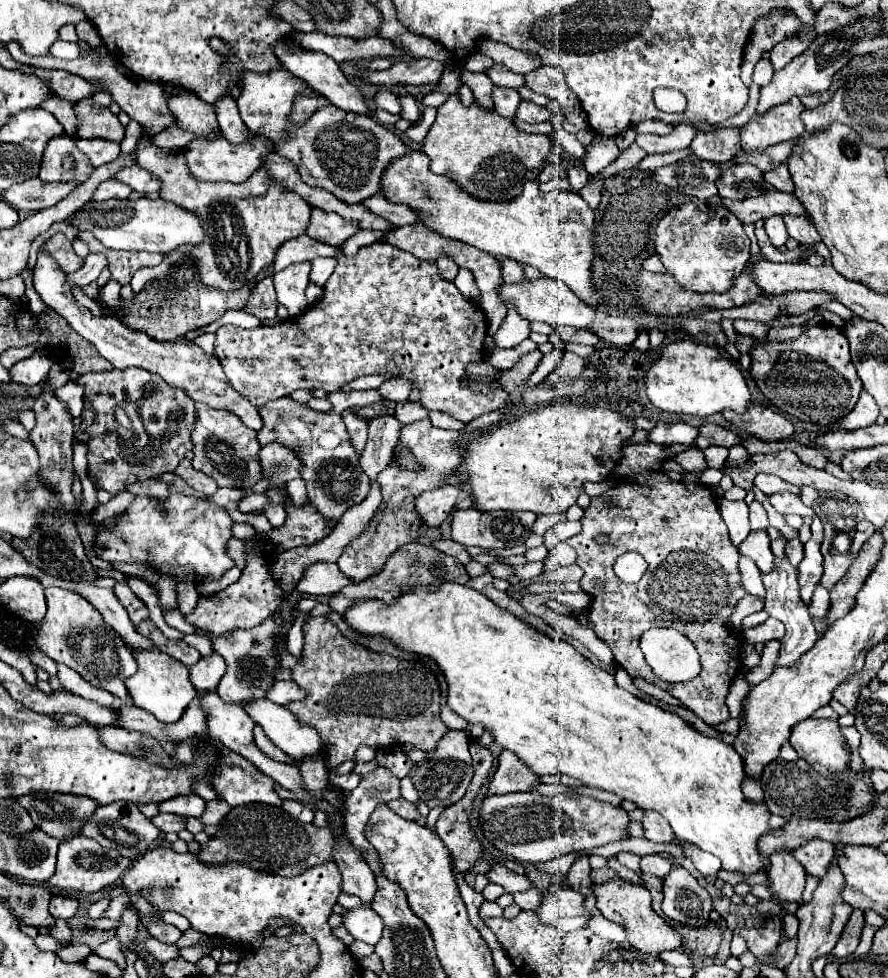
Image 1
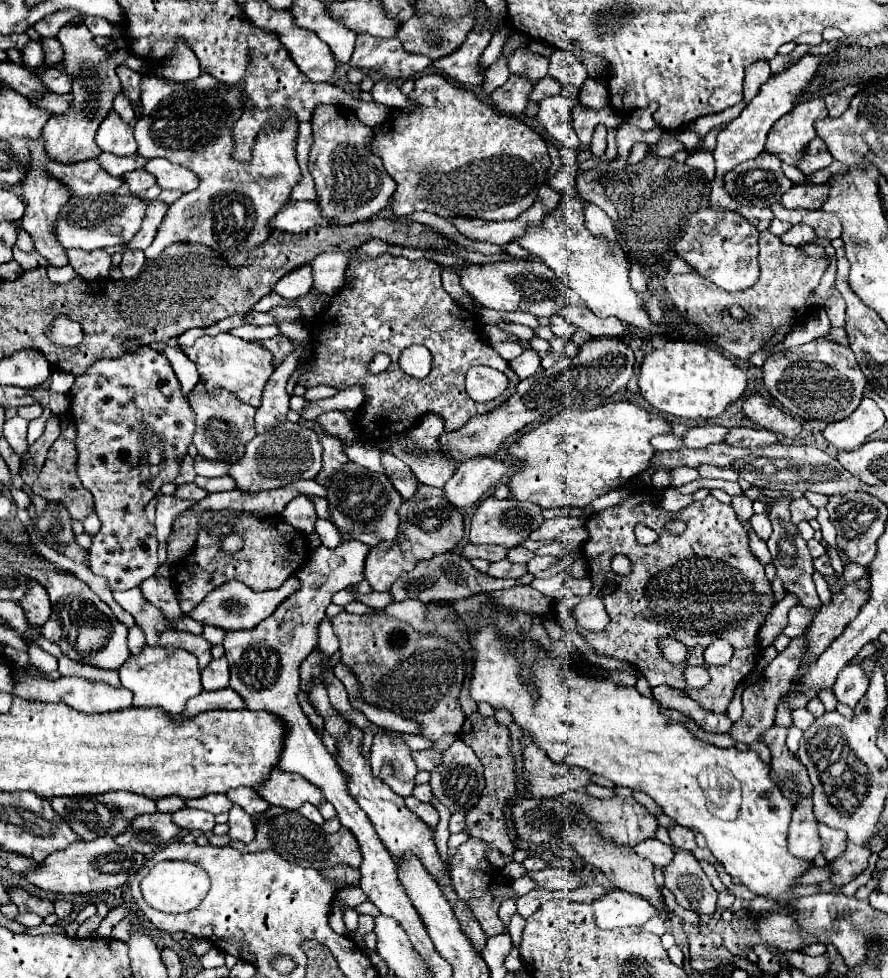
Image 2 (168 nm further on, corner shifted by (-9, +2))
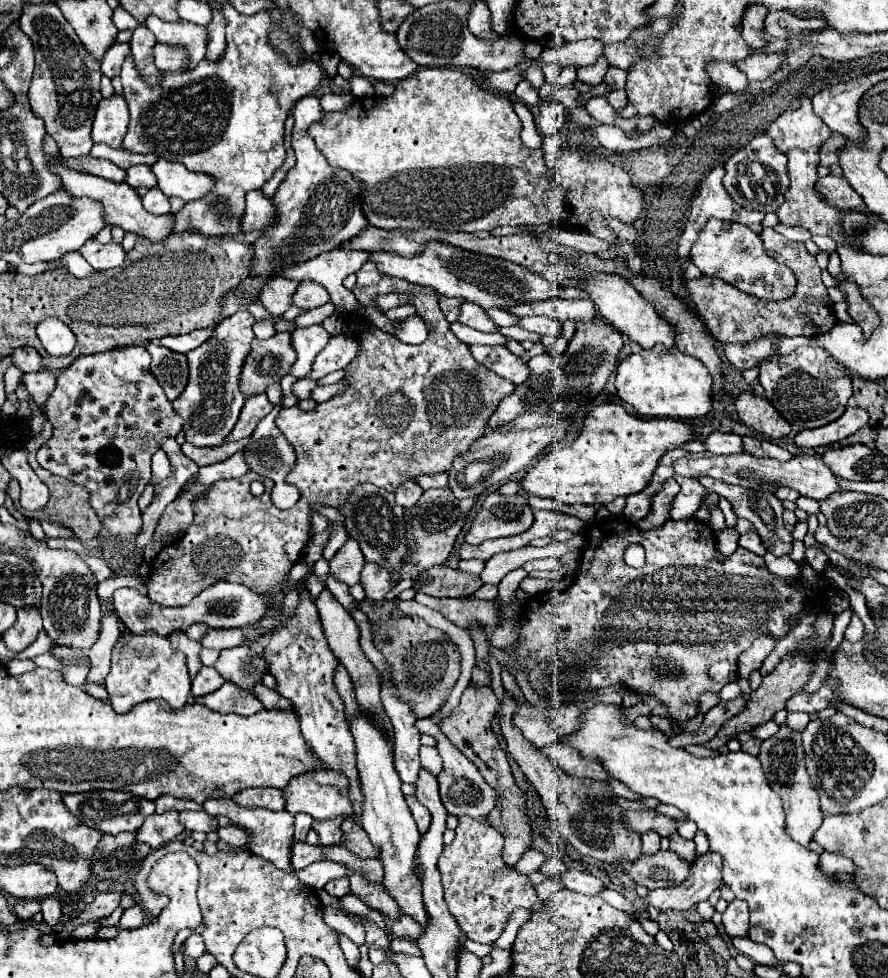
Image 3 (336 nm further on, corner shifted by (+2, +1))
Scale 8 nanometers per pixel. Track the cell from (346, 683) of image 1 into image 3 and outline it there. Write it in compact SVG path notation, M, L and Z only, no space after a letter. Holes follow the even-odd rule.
M403 617L373 627L375 647L385 655L391 665L393 681L397 683L399 697L413 705L419 719L431 717L449 697L459 679L461 653L447 633L427 625L421 617Z

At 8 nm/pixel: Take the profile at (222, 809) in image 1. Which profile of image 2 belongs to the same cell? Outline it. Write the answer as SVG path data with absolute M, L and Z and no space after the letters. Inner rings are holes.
M236 804L232 806L230 814L228 814L228 826L230 826L230 832L228 836L230 838L236 838L236 840L242 840L242 842L250 842L254 838L254 820L250 814L242 812L242 808L238 808Z

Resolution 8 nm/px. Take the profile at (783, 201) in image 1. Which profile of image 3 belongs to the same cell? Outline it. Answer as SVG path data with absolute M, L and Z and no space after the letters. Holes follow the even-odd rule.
M833 175L821 177L817 181L817 189L819 193L825 195L825 199L831 205L839 209L857 209L857 211L865 209L863 199L859 197L859 193L855 193L855 189L849 185L845 177L833 177Z

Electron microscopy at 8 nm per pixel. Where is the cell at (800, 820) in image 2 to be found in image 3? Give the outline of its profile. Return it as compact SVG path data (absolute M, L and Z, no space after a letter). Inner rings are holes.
M781 725L773 737L761 743L761 753L757 757L763 765L763 773L771 789L777 791L779 797L783 799L783 807L787 813L787 833L791 835L793 841L801 845L809 845L813 833L819 829L825 815L821 811L819 793L813 789L807 767L805 767L805 751L801 745L801 733L793 731L787 725Z

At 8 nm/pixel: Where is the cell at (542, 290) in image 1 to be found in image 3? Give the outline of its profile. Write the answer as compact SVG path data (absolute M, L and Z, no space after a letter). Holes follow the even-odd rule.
M427 241L425 249L413 257L401 257L391 251L371 251L369 261L373 261L377 269L389 277L399 277L409 283L427 285L437 293L449 297L465 297L467 301L473 301L483 309L509 309L511 305L519 305L523 301L541 301L555 295L563 297L561 287L557 283L551 283L517 263L451 247L443 241Z

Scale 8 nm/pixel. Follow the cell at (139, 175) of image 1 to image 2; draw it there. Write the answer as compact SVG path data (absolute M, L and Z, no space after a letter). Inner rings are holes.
M154 158L144 168L146 168L146 172L150 172L156 178L156 184L162 190L168 188L168 190L190 192L198 186L198 178L190 170L186 170L178 164L170 164L164 158Z

